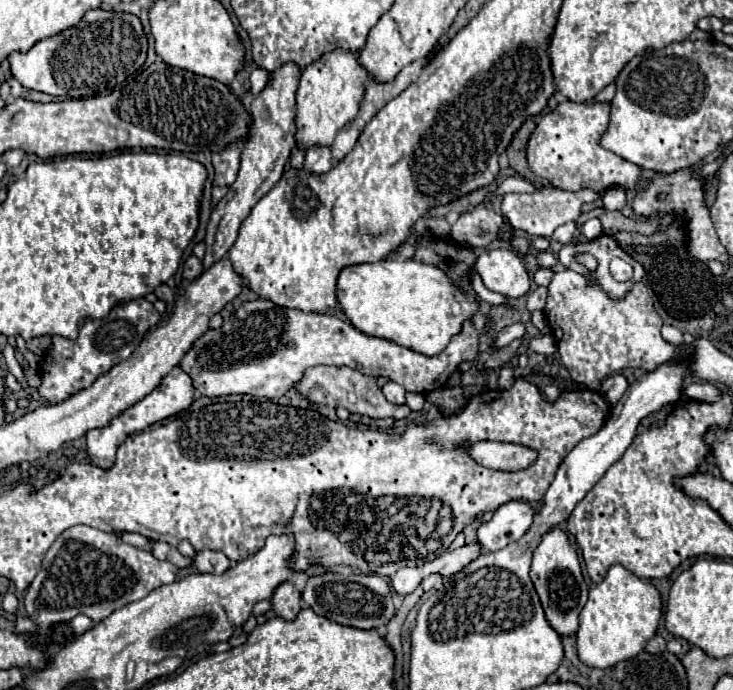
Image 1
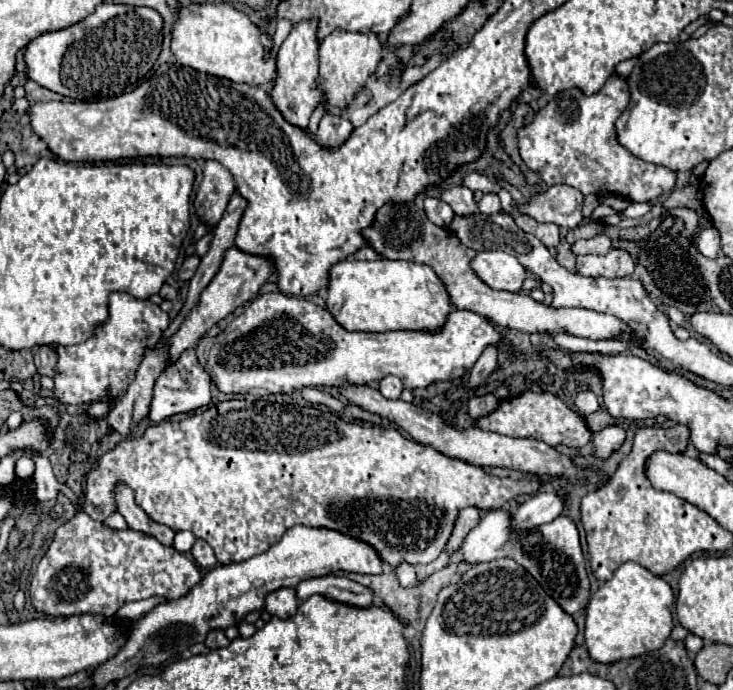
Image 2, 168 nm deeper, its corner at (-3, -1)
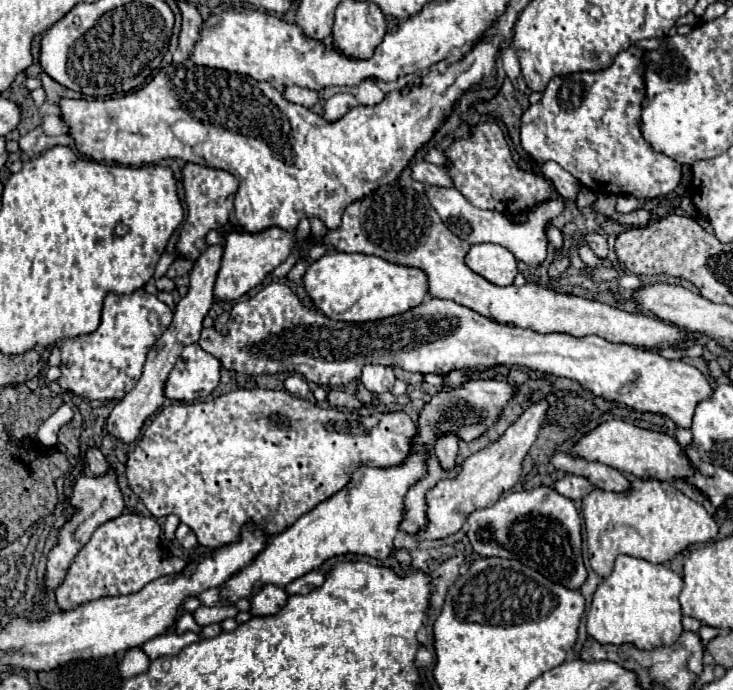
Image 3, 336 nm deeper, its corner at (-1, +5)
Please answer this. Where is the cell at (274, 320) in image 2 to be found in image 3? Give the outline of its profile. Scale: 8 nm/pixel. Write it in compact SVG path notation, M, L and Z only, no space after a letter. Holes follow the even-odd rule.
M272 282L264 286L256 296L248 300L240 300L230 310L230 326L228 334L222 336L214 328L202 328L202 336L198 344L216 356L224 368L246 372L248 376L254 374L276 374L276 372L298 372L308 382L314 382L318 386L344 386L360 376L360 370L364 364L392 364L400 366L408 372L420 372L420 374L448 374L452 370L462 368L488 368L496 364L506 366L526 366L530 370L540 370L554 376L564 376L570 380L576 380L580 386L588 388L592 394L602 396L606 400L616 400L618 404L624 404L628 408L640 410L640 412L654 412L664 414L672 418L678 426L690 428L694 408L698 402L710 398L712 386L708 384L708 378L694 366L682 362L682 360L668 360L656 352L638 350L628 344L614 344L600 336L570 336L570 334L536 334L534 330L524 330L512 324L500 324L494 322L466 306L460 306L450 300L438 300L430 298L422 304L414 306L412 310L396 316L388 316L374 322L362 322L362 324L348 324L348 322L336 322L326 316L322 316L314 308L306 308L300 298L280 282Z

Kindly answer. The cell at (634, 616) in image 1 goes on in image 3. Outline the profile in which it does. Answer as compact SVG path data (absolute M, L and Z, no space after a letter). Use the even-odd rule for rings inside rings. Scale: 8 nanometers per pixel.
M618 556L612 574L594 592L586 616L588 634L600 644L634 644L640 650L674 644L682 632L682 610L678 602L682 586L682 578L662 564Z

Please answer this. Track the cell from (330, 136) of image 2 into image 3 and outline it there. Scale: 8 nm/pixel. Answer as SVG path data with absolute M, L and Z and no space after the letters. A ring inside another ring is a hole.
M344 92L334 94L334 96L328 98L326 104L324 104L324 118L330 120L330 122L334 122L334 120L342 118L350 108L354 108L354 106L358 106L358 104L360 104L360 102L354 98L354 94L344 94Z

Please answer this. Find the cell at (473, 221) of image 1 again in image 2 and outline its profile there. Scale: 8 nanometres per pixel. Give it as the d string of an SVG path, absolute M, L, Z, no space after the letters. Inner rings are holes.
M458 186L458 188L450 188L442 194L442 200L454 210L456 216L470 216L470 214L478 214L478 204L474 200L474 192L466 186Z

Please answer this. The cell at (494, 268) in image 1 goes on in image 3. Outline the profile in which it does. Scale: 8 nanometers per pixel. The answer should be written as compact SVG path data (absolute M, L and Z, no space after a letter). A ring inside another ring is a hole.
M498 244L470 246L464 262L470 270L484 276L496 286L510 286L514 282L514 276L518 274L514 254Z

